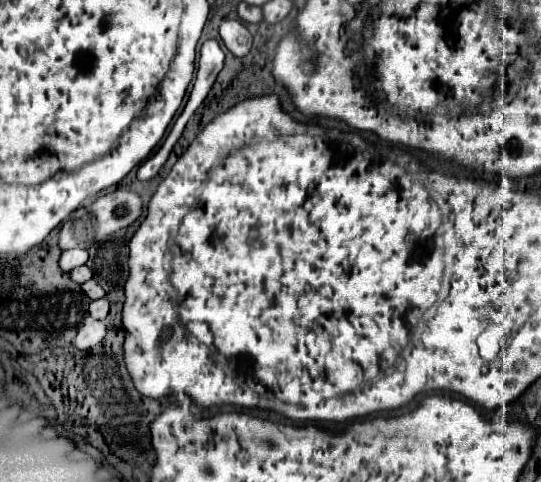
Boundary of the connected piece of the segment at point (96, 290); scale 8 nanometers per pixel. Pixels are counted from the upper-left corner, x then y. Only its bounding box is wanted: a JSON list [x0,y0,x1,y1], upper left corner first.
[81,280,105,300]

